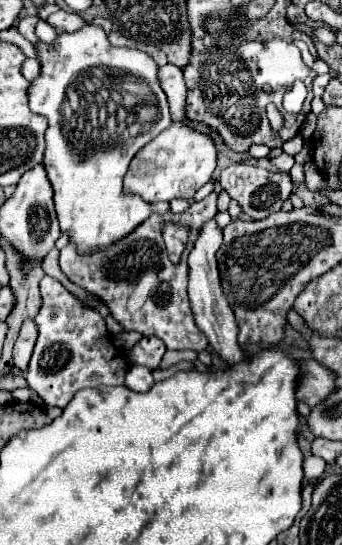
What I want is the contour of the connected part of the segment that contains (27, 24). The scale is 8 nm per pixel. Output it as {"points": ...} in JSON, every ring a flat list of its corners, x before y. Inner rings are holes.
{"points":[[25,16,25,18,21,18,18,24,18,31,29,40,29,42,37,42,37,36,33,34,33,30,35,30,35,24,37,24,37,16]]}

